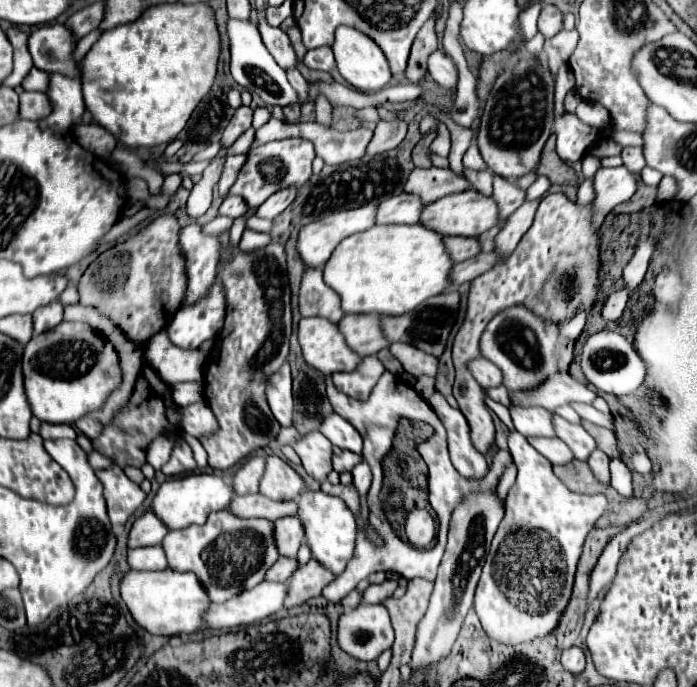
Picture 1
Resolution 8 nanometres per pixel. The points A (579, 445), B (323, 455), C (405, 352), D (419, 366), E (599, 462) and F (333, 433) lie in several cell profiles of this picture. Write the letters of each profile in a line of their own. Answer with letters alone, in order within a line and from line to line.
A
B
C D
E
F

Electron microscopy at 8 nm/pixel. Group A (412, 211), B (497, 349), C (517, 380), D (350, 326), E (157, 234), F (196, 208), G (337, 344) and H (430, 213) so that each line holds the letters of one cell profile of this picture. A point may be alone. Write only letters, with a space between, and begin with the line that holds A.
A
B C
D
E
F
G
H

